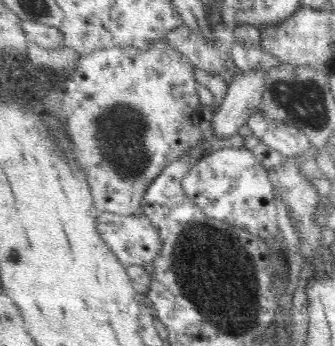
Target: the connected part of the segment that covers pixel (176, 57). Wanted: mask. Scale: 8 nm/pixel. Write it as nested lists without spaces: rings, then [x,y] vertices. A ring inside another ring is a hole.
[[[165,39],[155,42],[155,45],[149,47],[149,49],[136,49],[131,46],[102,48],[81,56],[73,75],[66,79],[65,83],[57,83],[46,93],[42,99],[43,105],[45,109],[49,110],[51,116],[55,116],[57,120],[62,121],[62,129],[64,129],[70,143],[74,145],[74,159],[86,174],[86,180],[89,183],[91,194],[93,194],[95,205],[100,210],[107,213],[118,213],[119,215],[137,216],[137,212],[139,212],[139,215],[143,215],[141,201],[147,188],[151,186],[151,183],[171,161],[181,157],[185,149],[195,145],[199,139],[204,137],[203,131],[199,128],[199,124],[203,122],[203,111],[201,111],[201,101],[197,94],[197,88],[201,85],[201,81],[196,79],[195,71],[196,69],[187,60],[187,57],[184,57],[179,51],[171,47]]]

